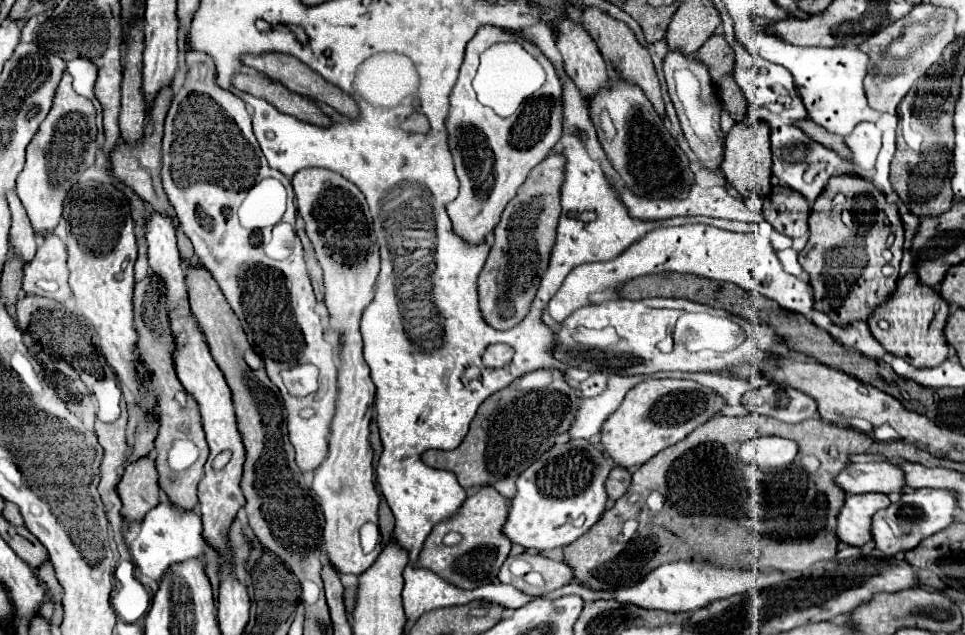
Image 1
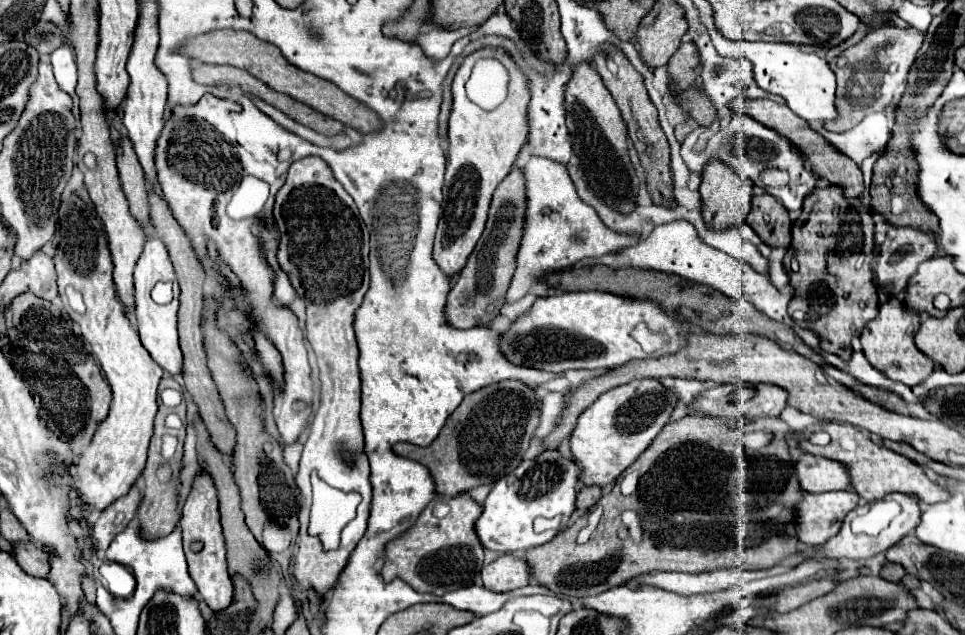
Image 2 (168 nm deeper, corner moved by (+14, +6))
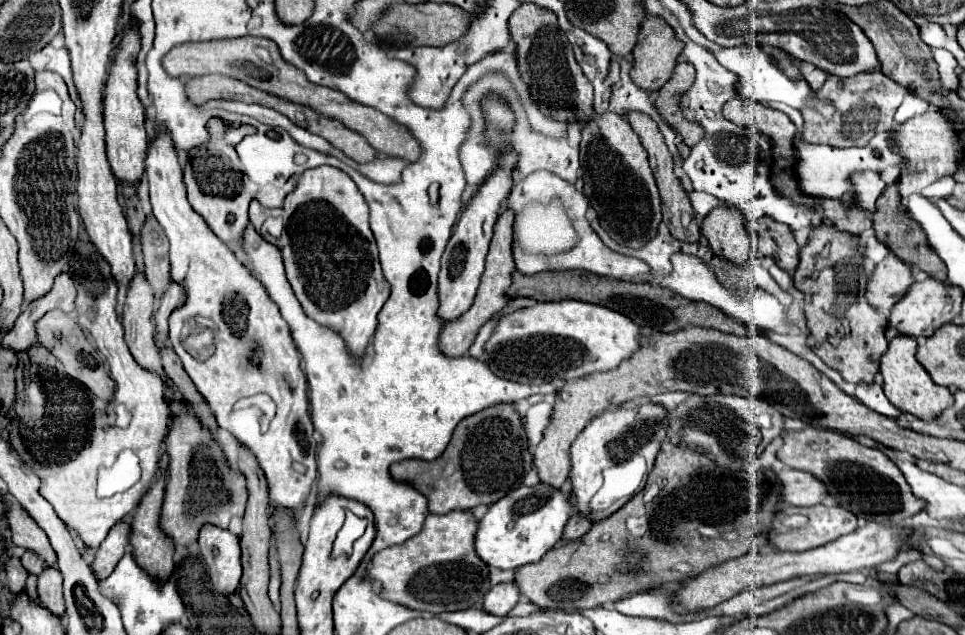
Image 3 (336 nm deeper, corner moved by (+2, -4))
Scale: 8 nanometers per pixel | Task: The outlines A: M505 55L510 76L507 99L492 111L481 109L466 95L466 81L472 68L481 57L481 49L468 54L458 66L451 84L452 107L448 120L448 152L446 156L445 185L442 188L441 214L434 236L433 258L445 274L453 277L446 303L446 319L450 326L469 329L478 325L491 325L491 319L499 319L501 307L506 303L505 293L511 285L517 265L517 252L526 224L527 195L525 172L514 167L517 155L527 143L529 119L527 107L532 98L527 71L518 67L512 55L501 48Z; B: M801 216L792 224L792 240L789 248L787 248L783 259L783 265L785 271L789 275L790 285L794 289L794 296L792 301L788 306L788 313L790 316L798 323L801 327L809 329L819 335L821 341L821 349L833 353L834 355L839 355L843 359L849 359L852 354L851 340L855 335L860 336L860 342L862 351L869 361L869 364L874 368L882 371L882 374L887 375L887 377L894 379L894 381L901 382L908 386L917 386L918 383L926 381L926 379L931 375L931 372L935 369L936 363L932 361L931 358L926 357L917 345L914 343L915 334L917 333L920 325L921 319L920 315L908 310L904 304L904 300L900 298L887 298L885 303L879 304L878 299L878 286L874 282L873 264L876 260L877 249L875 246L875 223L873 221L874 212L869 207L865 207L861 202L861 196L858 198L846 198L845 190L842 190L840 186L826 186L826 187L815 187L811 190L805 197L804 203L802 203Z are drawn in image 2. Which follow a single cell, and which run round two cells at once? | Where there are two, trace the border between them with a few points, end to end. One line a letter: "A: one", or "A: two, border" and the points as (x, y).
A: two, border (514, 167), (494, 189), (482, 233), (460, 271), (453, 277)
B: two, border (880, 304), (877, 307), (877, 314), (860, 331), (860, 335)

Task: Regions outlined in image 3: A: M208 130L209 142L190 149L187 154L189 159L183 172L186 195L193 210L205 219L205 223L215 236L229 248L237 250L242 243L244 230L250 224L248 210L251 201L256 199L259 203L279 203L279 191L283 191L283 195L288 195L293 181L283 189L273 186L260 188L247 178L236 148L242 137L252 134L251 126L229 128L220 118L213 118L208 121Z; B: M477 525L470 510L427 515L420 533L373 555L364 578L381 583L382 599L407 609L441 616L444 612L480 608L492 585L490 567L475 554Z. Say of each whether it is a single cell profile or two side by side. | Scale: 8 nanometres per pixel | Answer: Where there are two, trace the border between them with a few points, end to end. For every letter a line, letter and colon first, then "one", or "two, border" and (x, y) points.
A: one
B: one

